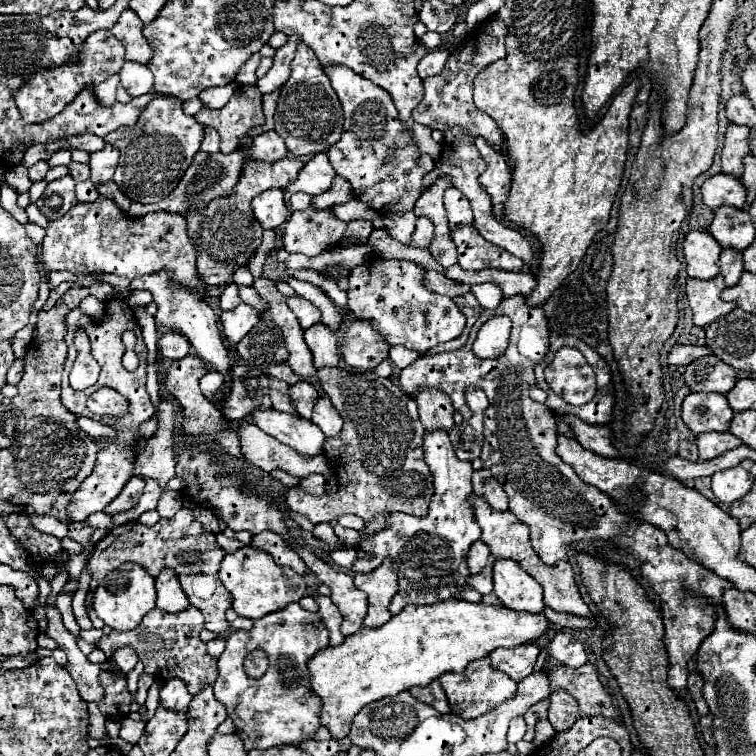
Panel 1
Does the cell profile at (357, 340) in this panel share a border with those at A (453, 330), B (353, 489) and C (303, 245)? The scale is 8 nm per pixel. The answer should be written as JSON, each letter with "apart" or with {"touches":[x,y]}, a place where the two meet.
{"A":{"touches":[375,328]},"B":{"touches":[361,371]},"C":"apart"}

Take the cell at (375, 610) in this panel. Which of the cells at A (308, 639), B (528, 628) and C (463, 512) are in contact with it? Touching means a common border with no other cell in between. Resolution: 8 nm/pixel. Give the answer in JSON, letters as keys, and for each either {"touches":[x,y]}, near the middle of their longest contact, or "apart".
{"A":"apart","B":{"touches":[379,625]},"C":{"touches":[393,570]}}

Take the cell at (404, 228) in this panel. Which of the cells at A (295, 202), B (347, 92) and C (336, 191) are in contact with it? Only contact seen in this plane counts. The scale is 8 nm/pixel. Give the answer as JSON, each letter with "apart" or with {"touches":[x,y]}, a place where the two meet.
{"A":"apart","B":{"touches":[397,213]},"C":"apart"}

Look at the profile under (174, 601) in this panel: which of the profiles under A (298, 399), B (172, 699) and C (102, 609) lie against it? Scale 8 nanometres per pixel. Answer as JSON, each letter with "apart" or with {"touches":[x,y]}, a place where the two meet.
{"A":"apart","B":"apart","C":{"touches":[155,591]}}

